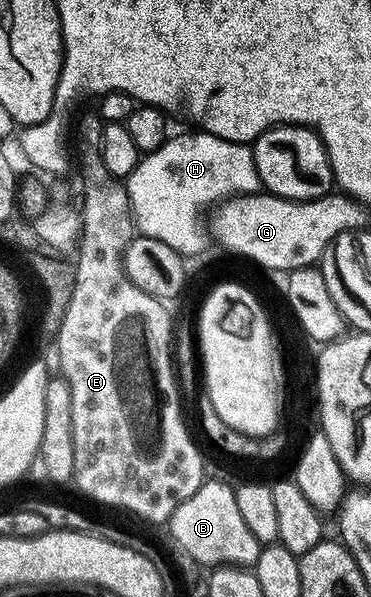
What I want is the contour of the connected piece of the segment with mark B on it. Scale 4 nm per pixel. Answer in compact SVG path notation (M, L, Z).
M207 479L170 515L168 529L177 547L191 554L198 566L252 566L258 561L260 545L248 530L236 506L234 488L222 480Z

